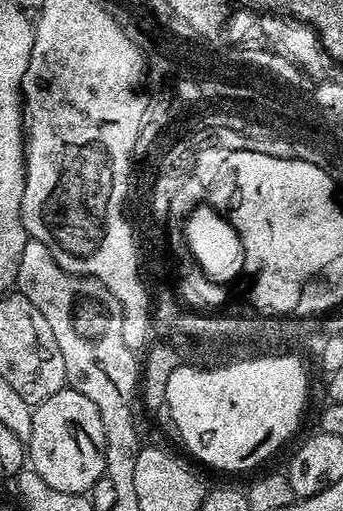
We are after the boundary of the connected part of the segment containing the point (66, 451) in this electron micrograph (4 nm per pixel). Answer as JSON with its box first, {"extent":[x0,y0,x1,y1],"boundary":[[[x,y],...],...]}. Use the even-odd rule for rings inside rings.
{"extent":[26,388,106,494],"boundary":[[[65,388],[54,392],[54,396],[50,396],[50,400],[46,400],[41,406],[35,407],[32,411],[33,431],[26,443],[26,458],[30,463],[31,469],[38,472],[38,476],[42,476],[42,480],[46,480],[46,484],[50,484],[50,488],[58,488],[58,492],[74,492],[75,494],[88,494],[92,486],[100,478],[105,477],[104,465],[106,464],[106,436],[102,428],[102,416],[98,412],[98,408],[94,408],[94,403],[87,396],[82,396],[82,392],[71,388]]]}

